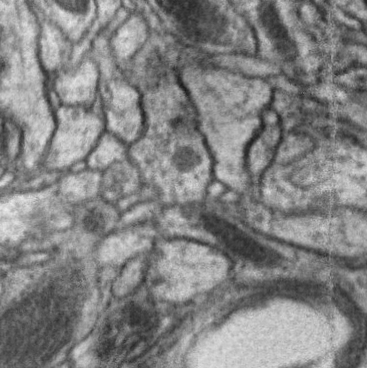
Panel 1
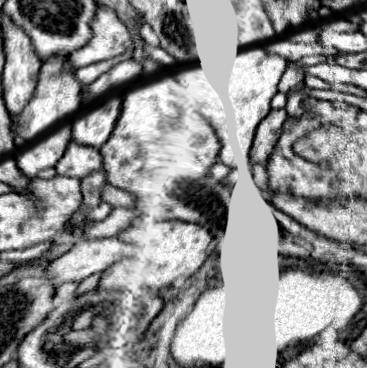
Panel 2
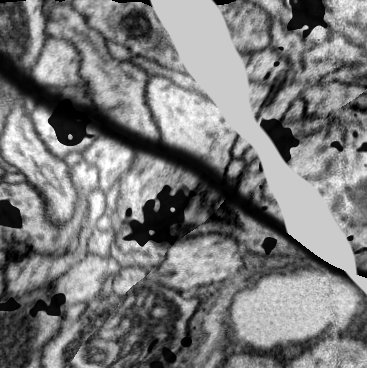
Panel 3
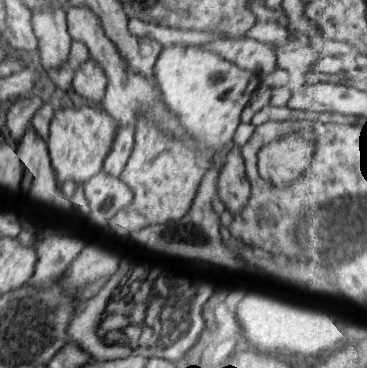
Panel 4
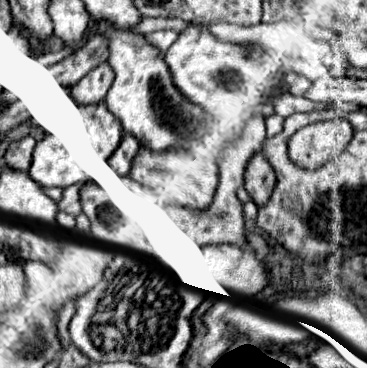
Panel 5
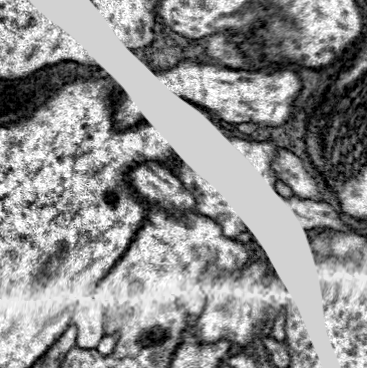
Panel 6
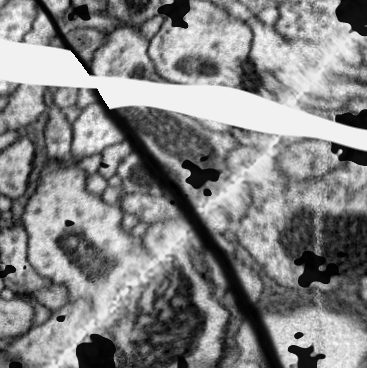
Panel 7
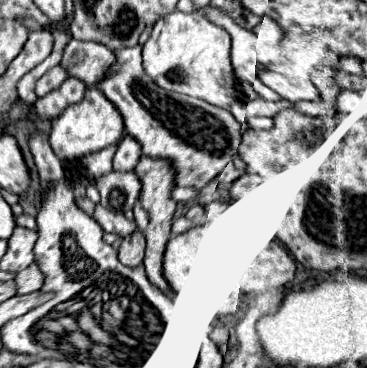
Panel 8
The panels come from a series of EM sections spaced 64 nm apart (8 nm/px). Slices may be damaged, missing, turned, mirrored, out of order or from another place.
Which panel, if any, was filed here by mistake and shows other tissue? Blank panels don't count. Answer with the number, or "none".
6

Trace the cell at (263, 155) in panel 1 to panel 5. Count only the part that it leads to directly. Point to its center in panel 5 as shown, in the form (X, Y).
(260, 177)

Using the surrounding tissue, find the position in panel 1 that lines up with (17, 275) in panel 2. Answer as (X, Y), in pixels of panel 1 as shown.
(51, 278)

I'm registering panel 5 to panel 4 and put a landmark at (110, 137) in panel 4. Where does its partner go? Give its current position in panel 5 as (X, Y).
(111, 134)

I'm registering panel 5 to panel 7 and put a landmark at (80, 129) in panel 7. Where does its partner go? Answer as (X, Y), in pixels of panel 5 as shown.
(43, 157)

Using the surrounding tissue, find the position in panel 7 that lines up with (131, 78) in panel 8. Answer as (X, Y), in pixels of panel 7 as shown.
(133, 67)

